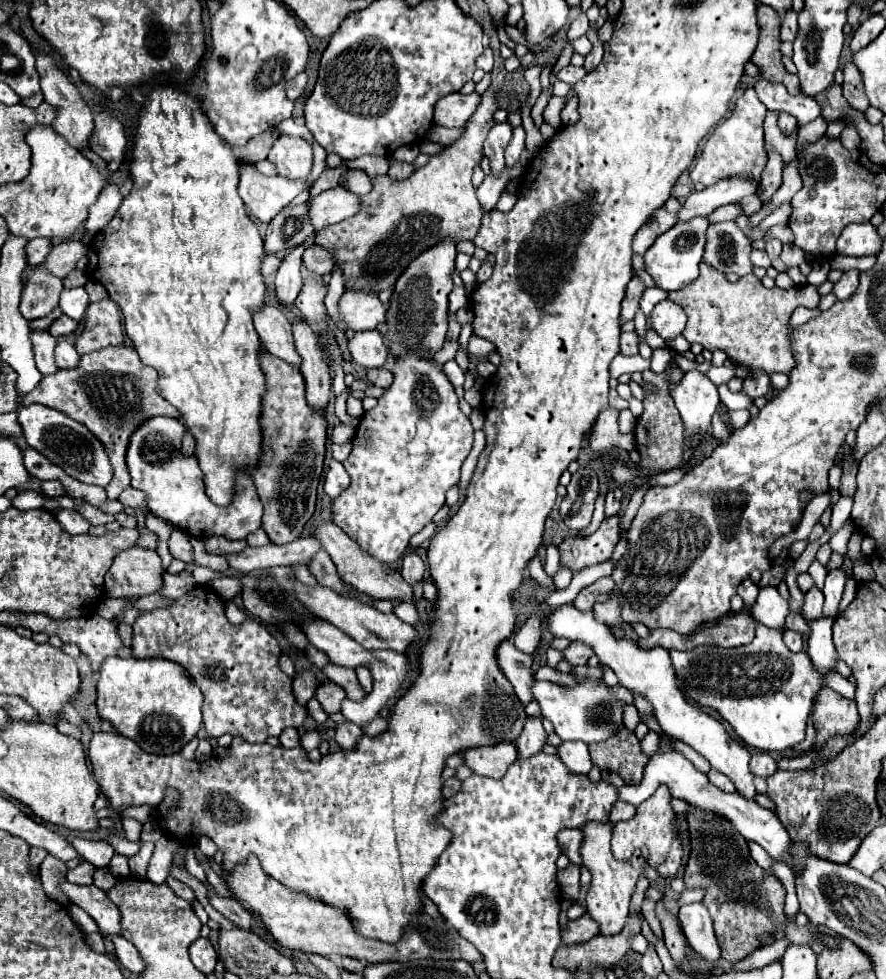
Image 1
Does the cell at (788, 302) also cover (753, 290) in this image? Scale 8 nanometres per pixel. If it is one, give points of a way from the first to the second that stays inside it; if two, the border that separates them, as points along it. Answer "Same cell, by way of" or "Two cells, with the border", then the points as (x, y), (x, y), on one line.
Same cell, by way of (770, 298)

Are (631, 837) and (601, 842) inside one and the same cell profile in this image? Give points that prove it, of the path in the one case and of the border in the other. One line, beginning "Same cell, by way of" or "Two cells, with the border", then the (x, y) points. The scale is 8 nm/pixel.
Two cells, with the border (613, 825), (611, 851), (618, 860), (629, 860), (633, 856), (634, 851), (636, 849), (644, 851)

